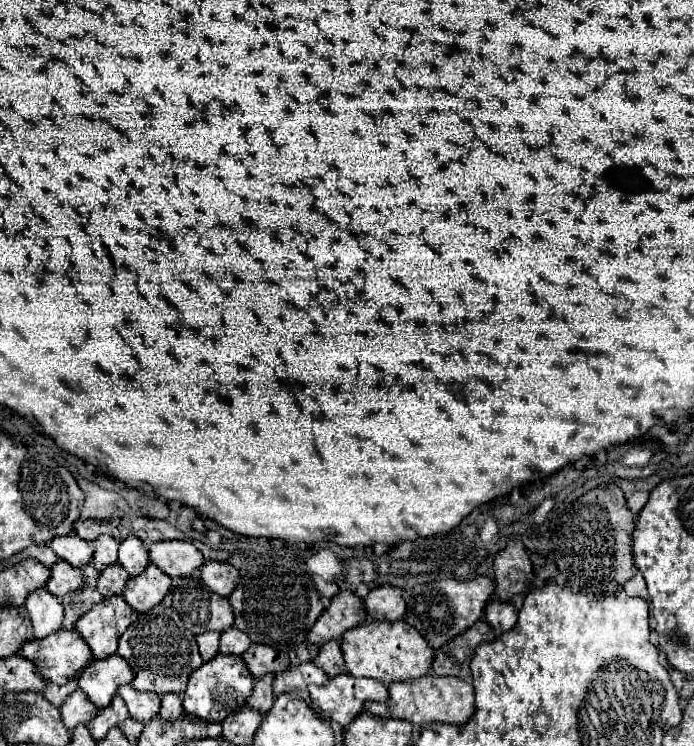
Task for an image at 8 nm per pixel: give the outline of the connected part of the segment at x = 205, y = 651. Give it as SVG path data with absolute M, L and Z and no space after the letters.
M204 632L204 634L196 636L200 656L204 662L212 660L218 654L218 638L220 638L220 632Z

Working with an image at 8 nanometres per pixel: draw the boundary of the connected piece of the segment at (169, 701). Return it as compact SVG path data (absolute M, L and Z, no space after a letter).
M164 694L162 704L160 704L160 716L164 720L176 720L182 714L184 714L184 710L182 710L180 694Z

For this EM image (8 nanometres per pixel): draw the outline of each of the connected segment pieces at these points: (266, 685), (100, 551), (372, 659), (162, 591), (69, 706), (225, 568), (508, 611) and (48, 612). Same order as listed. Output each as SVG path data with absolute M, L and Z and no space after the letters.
M266 674L262 678L256 680L256 686L252 690L252 694L248 696L246 704L250 708L256 708L260 714L266 714L274 702L274 692L272 692L272 674Z
M108 534L100 536L94 540L94 556L92 556L92 564L98 572L102 572L106 566L114 564L116 558L116 540Z
M366 620L364 624L342 634L340 648L344 654L346 670L352 676L374 678L382 684L426 676L430 672L430 664L434 658L434 652L432 648L428 648L428 642L424 642L424 638L420 638L420 634L412 630L412 626L408 626L408 622L404 620Z
M148 564L140 576L134 576L126 582L122 596L136 612L148 612L152 606L164 600L170 586L172 580L162 574L162 570L156 570L156 566Z
M76 690L64 700L60 712L64 726L72 730L76 724L88 724L98 714L98 708L92 706L92 702L88 702L88 696L82 690Z
M216 560L204 562L200 566L200 576L202 576L204 584L214 594L220 594L220 596L230 596L240 580L238 570L234 566L226 564L226 562L216 562Z
M490 600L484 610L486 622L500 634L510 630L516 624L516 610L512 602L500 602L500 600Z
M38 588L32 594L28 594L24 608L30 614L36 638L44 638L44 636L60 630L60 624L64 618L64 608L62 608L60 600L52 594L48 594L44 588Z

